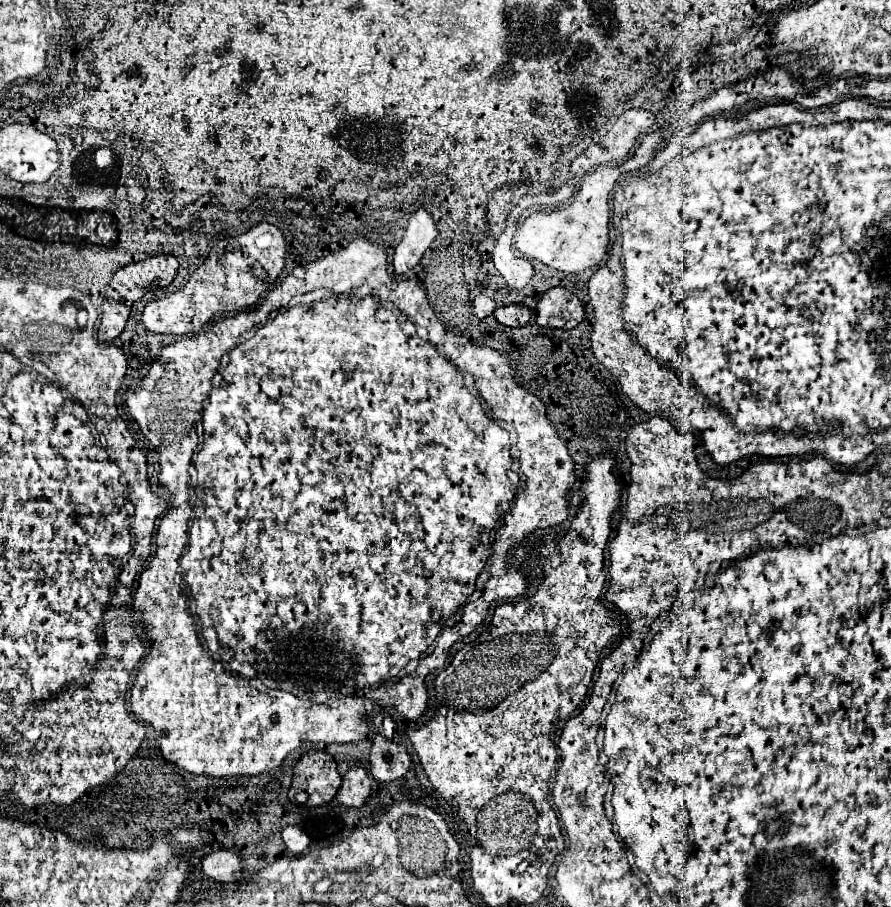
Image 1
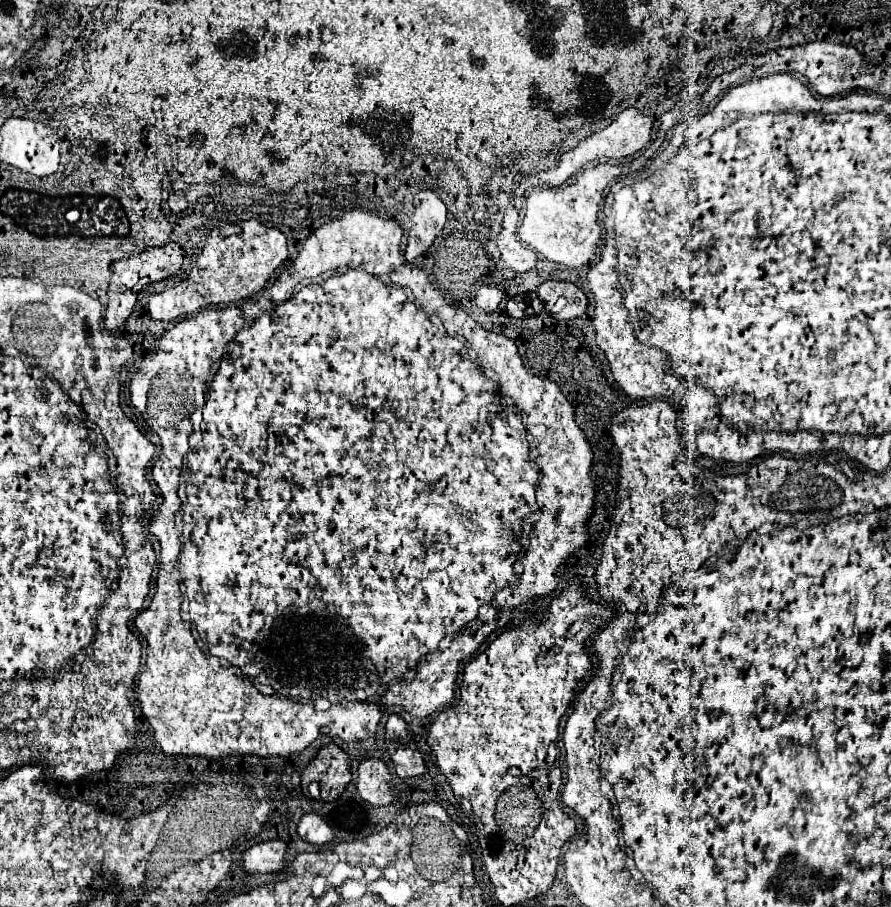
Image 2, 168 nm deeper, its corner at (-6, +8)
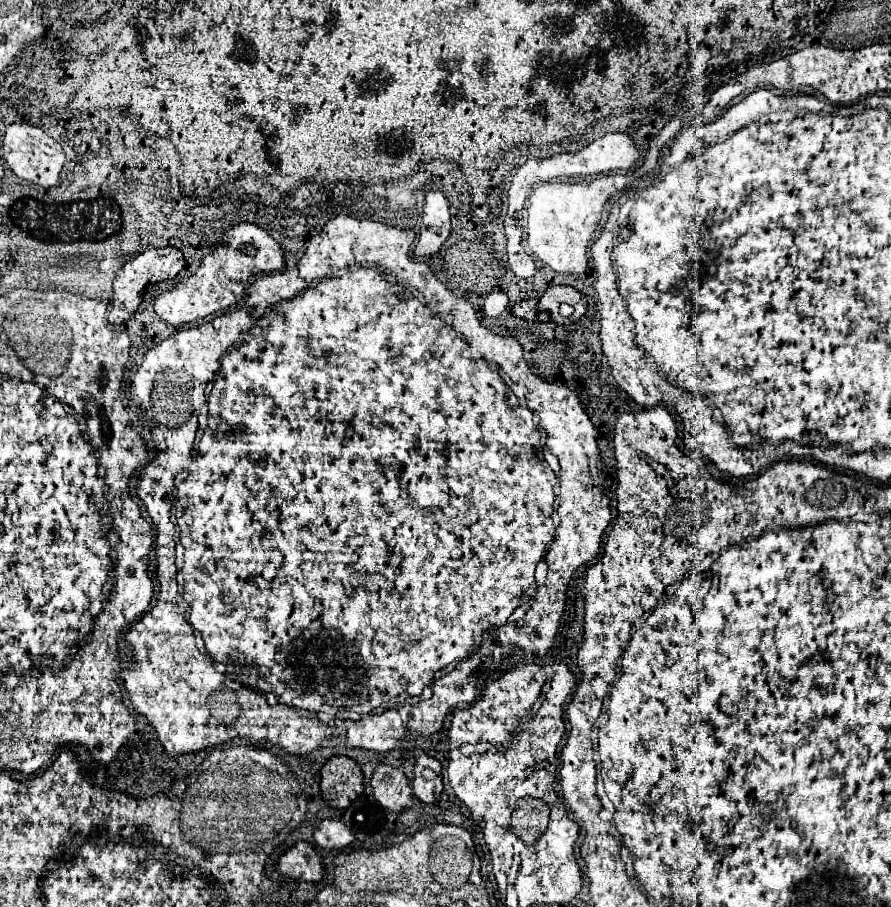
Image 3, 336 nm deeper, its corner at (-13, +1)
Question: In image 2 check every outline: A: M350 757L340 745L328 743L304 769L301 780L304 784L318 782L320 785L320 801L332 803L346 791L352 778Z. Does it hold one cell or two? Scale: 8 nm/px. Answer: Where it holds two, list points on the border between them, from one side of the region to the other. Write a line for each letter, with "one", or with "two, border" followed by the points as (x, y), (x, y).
A: one

